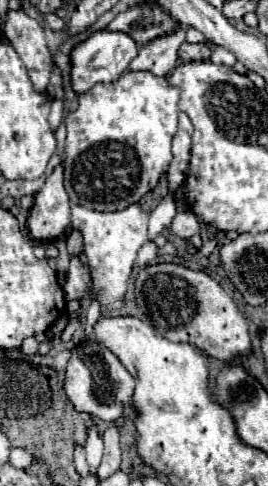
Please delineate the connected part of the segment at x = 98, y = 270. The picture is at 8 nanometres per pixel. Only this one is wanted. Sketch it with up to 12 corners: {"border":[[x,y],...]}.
{"border":[[71,207],[92,291],[118,309],[150,211]]}

